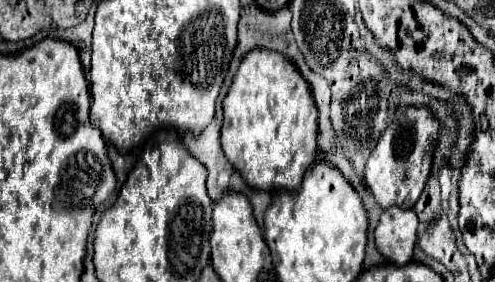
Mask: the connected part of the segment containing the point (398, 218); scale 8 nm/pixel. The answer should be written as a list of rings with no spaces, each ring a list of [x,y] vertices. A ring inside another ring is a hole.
[[[384,210],[380,224],[374,230],[374,238],[382,256],[392,260],[396,266],[408,264],[418,238],[418,218],[414,210]]]

